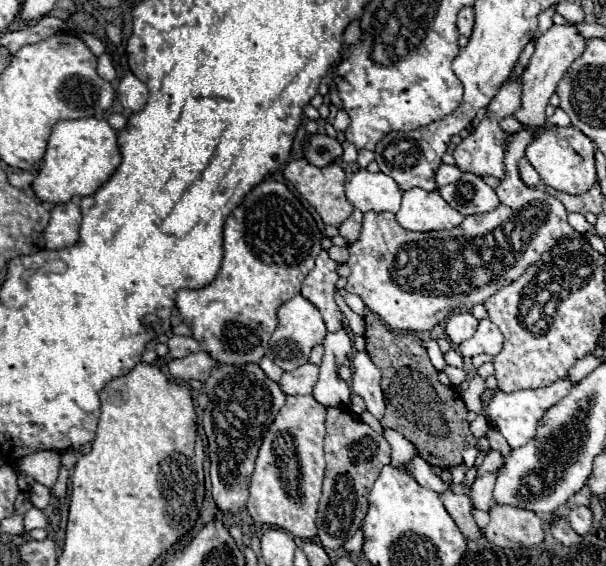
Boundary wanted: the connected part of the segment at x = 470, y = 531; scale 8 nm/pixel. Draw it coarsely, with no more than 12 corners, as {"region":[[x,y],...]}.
{"region":[[440,494],[466,540],[482,536],[474,504],[466,494]]}

